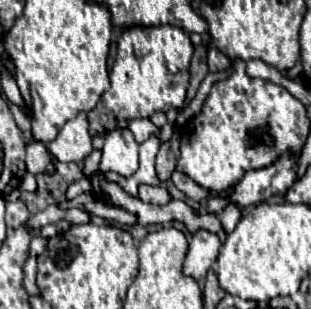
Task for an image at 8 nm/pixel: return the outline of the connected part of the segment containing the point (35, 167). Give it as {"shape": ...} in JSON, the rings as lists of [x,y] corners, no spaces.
{"shape":[[[28,143],[26,145],[26,167],[30,173],[54,173],[54,161],[44,143]]]}

